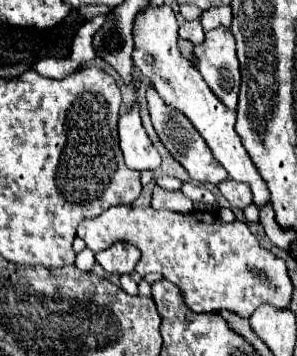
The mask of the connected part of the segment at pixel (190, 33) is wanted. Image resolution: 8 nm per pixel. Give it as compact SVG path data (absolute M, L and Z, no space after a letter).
M186 21L182 23L178 30L179 37L182 39L190 39L192 45L202 45L204 43L204 31L200 21Z

